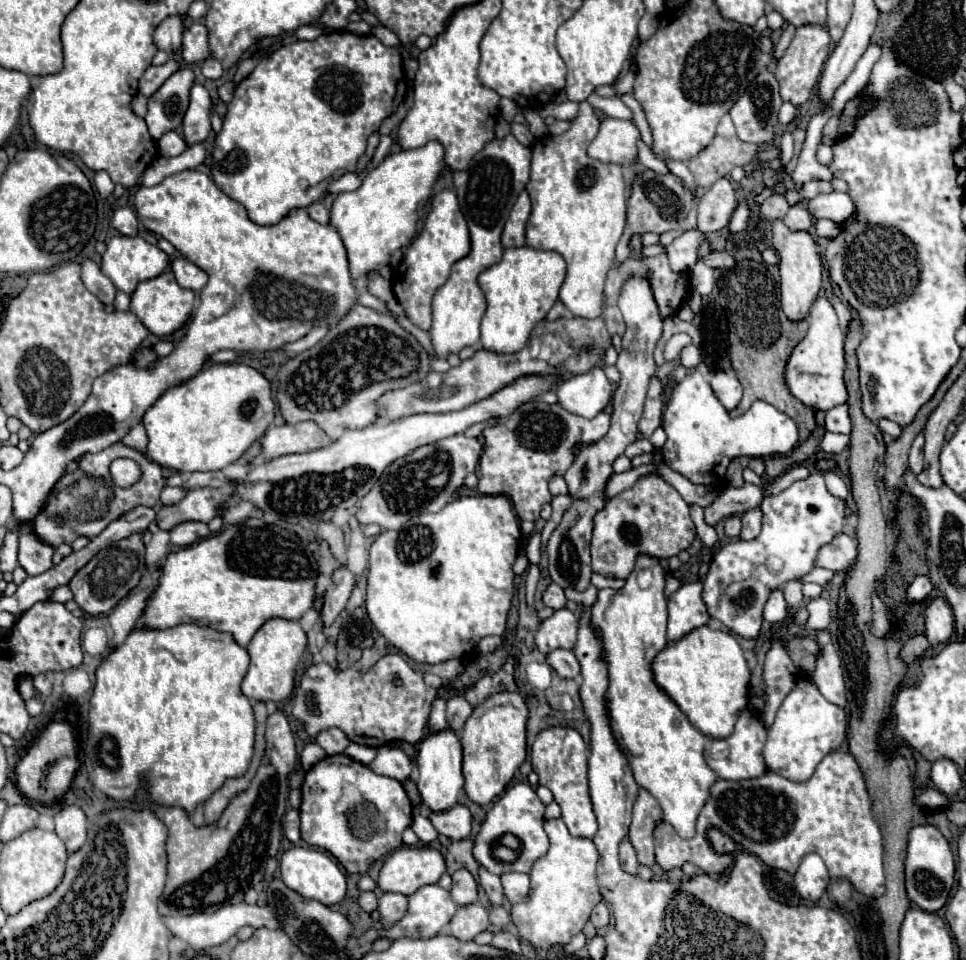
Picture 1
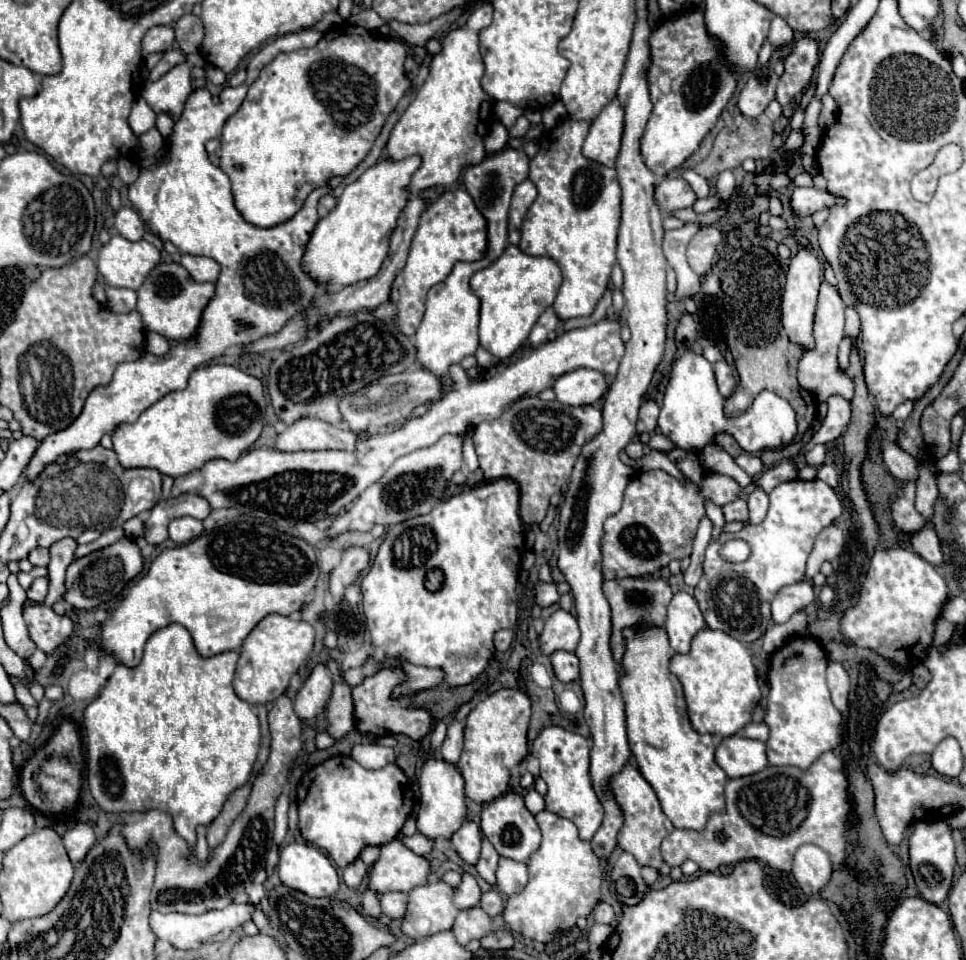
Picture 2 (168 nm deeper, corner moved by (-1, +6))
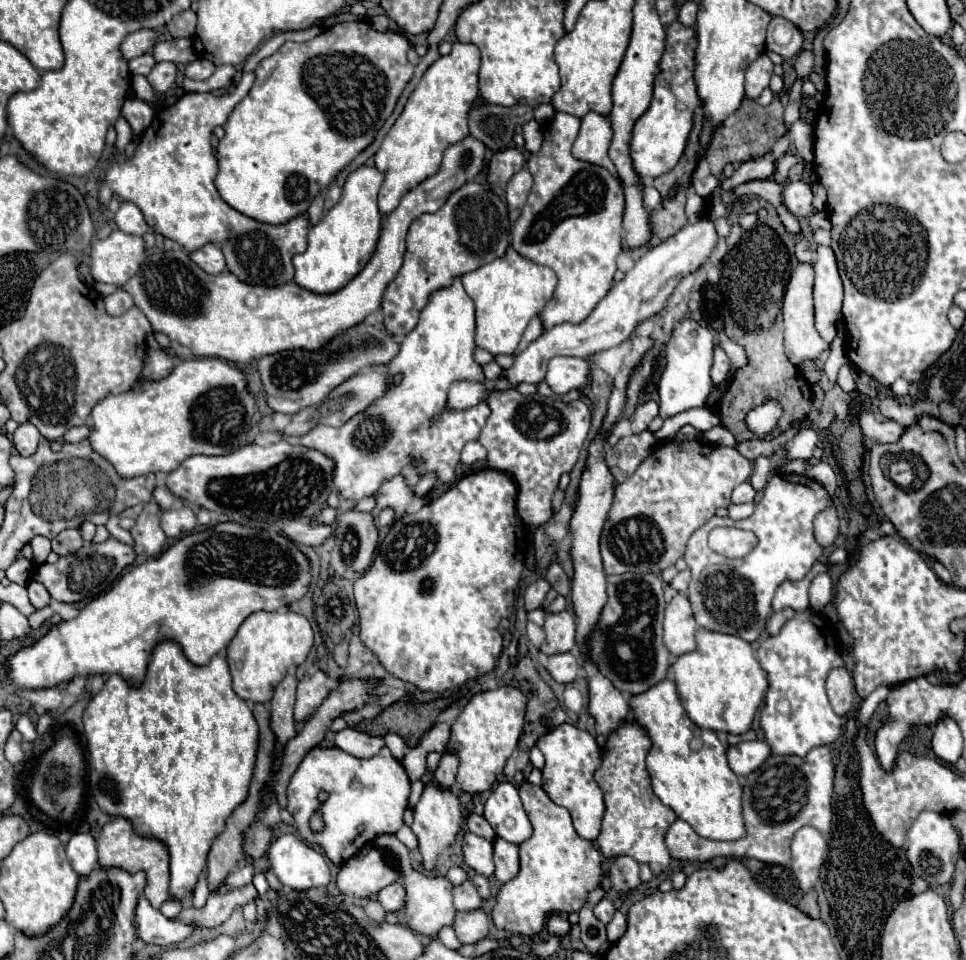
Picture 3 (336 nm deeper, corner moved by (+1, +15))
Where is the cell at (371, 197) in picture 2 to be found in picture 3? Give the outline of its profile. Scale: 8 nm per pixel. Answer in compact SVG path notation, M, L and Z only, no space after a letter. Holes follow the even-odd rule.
M359 167L349 175L343 187L341 201L325 213L325 217L309 229L309 245L303 255L293 257L295 283L307 291L327 295L345 287L375 253L381 213L377 209L377 193L383 183L383 173L375 167Z

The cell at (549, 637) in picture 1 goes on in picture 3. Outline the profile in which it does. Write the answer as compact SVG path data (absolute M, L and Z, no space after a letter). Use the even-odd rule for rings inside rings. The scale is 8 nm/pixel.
M567 611L545 617L545 643L539 647L545 655L567 653L575 645L575 619Z

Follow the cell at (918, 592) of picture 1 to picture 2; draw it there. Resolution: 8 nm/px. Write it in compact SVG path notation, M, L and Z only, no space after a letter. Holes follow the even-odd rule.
M901 546L877 550L871 558L857 606L849 608L841 620L841 632L845 638L853 640L855 646L871 648L883 658L901 666L915 666L925 658L927 646L933 638L935 620L939 616L939 606L943 606L947 600L949 596L945 580L919 554ZM875 598L881 600L881 610L875 610Z

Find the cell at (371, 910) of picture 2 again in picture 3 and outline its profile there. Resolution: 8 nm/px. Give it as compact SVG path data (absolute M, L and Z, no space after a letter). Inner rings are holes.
M369 901L369 903L365 905L365 913L367 913L369 919L373 919L375 923L385 921L385 909L383 909L377 901Z

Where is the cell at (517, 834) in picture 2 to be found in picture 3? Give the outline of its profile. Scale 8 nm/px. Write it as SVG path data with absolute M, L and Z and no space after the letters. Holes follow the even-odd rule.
M503 781L499 783L485 803L485 819L495 829L497 837L519 845L529 839L529 819L521 805L517 787Z

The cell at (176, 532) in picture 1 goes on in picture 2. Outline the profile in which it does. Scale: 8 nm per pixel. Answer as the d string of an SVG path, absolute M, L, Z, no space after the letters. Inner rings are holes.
M183 516L183 518L177 518L169 524L169 538L175 542L175 544L185 544L185 542L191 542L195 538L199 538L203 534L203 522L197 520L197 518L191 518L191 516Z

